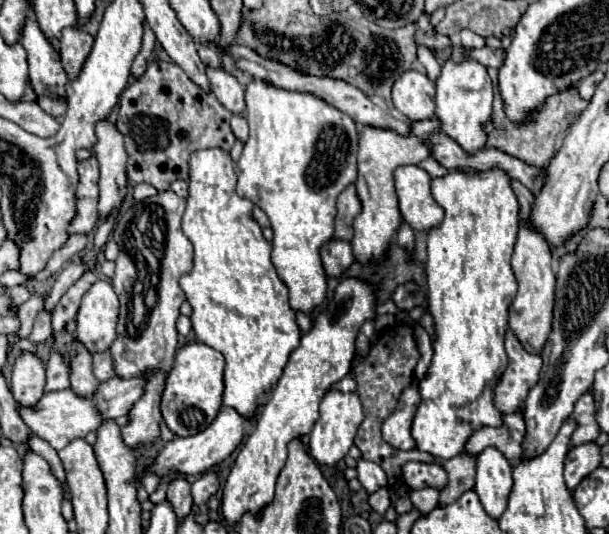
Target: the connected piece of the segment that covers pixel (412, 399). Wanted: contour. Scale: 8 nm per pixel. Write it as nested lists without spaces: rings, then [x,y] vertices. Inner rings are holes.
[[[415,386],[403,390],[395,412],[383,422],[383,440],[397,450],[413,450],[415,442],[411,436],[413,414],[421,402],[421,396]]]

